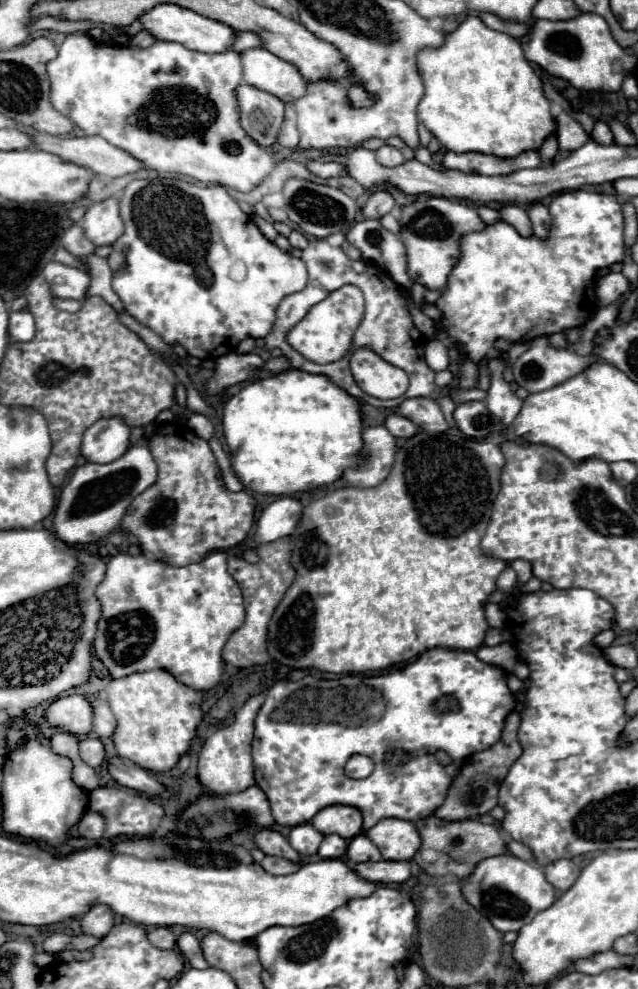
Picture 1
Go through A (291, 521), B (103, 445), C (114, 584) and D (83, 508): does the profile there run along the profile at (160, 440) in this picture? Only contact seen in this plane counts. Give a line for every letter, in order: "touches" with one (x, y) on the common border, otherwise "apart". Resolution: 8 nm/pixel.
A: touches (253, 526)
B: apart
C: touches (182, 567)
D: touches (148, 486)

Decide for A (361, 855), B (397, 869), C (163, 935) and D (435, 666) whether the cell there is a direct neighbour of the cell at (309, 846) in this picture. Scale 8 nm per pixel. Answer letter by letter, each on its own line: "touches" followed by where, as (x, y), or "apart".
A: apart
B: apart
C: apart
D: touches (300, 823)

